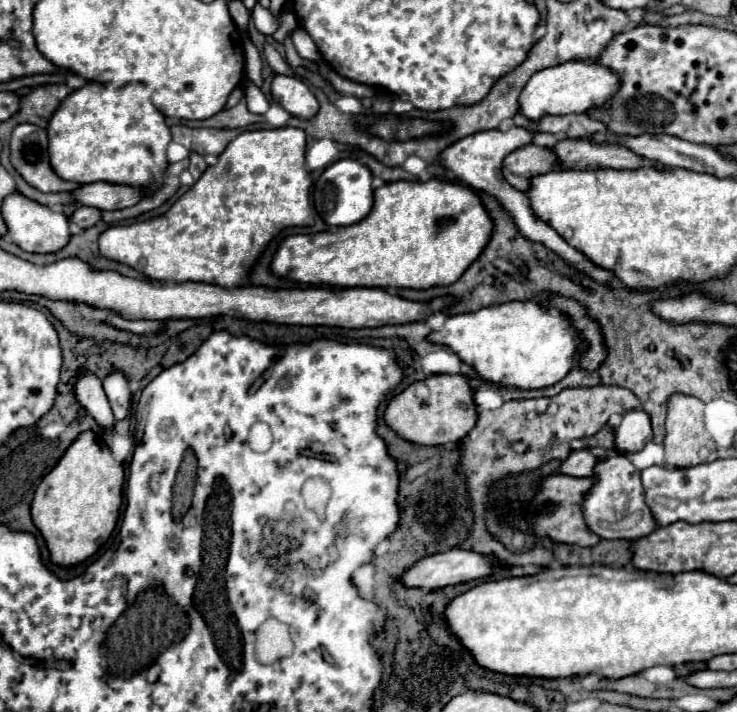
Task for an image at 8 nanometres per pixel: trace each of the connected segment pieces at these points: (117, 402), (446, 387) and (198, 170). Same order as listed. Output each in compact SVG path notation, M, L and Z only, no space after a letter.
M111 371L111 375L103 379L103 387L111 403L111 409L115 413L115 419L117 421L125 419L129 411L129 401L131 401L131 389L129 389L127 375L123 375L123 371Z
M433 375L425 381L417 381L411 387L407 387L401 395L393 397L391 403L385 409L385 421L387 425L403 439L419 445L447 445L453 441L461 441L477 423L477 407L475 407L475 391L469 385L469 379L465 375Z
M189 153L189 161L191 161L191 163L189 163L189 171L191 171L191 175L193 175L195 179L199 179L201 173L207 169L203 157L201 157L199 153Z

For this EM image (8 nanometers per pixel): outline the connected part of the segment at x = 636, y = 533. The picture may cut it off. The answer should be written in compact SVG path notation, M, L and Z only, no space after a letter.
M615 453L605 459L599 459L599 463L595 465L593 479L595 479L595 485L585 495L585 501L583 501L585 523L593 533L597 533L603 539L637 541L649 535L651 531L659 529L659 523L655 523L655 517L651 515L651 509L645 503L639 469L635 469L625 455Z

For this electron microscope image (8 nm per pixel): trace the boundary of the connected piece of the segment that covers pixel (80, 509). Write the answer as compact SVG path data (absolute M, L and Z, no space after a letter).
M83 431L65 451L61 461L49 471L41 485L35 491L31 515L33 523L41 531L43 539L47 541L51 561L57 565L77 565L99 551L99 547L105 543L105 539L111 535L111 531L117 525L119 509L123 503L123 483L125 483L125 469L123 463L115 461L109 445L105 441L99 441L93 431Z

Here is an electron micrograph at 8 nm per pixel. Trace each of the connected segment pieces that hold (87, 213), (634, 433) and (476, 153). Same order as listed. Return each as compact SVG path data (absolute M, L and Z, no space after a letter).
M79 205L75 209L75 213L69 217L69 221L73 221L75 225L79 225L83 229L93 227L99 219L101 219L101 211L95 209L95 207L87 207L87 205Z
M627 411L615 431L615 445L621 453L637 453L653 439L651 419L645 411Z
M513 127L513 129L509 129L509 131L491 129L491 131L481 131L481 133L475 133L475 135L467 135L467 139L459 139L459 141L451 143L449 147L445 147L445 149L439 153L439 163L441 163L445 169L449 169L461 183L471 185L471 187L477 189L477 191L487 191L487 193L491 193L493 197L497 197L497 199L503 203L503 207L513 215L517 227L521 229L521 233L523 233L525 237L529 237L531 241L545 243L551 251L555 251L557 255L561 255L569 265L573 265L573 267L579 269L581 273L587 273L587 275L593 277L595 281L613 283L613 273L611 273L611 271L605 271L605 269L601 269L601 267L595 267L583 253L579 253L577 249L573 249L563 237L559 237L547 223L543 223L543 221L531 211L531 205L529 205L527 195L521 193L521 191L517 191L515 187L511 187L511 185L503 179L503 175L501 175L501 163L503 163L503 159L505 159L511 151L515 151L515 149L519 149L519 147L531 143L531 141L533 141L533 135L535 135L535 133L531 133L531 131L527 131L527 129L521 129L521 127Z

